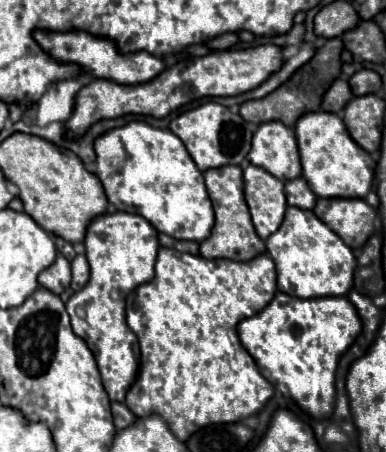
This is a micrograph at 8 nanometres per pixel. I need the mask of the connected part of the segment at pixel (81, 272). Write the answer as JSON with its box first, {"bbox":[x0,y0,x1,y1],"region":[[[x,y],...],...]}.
{"bbox":[72,254,90,288],"region":[[[78,254],[78,256],[72,260],[72,282],[82,288],[82,286],[88,282],[88,276],[90,276],[88,260],[86,260],[84,254]]]}

